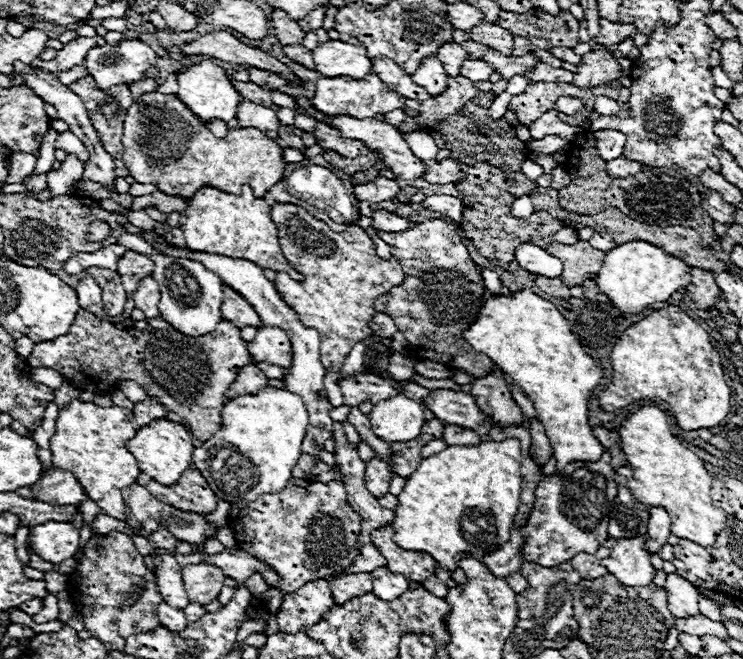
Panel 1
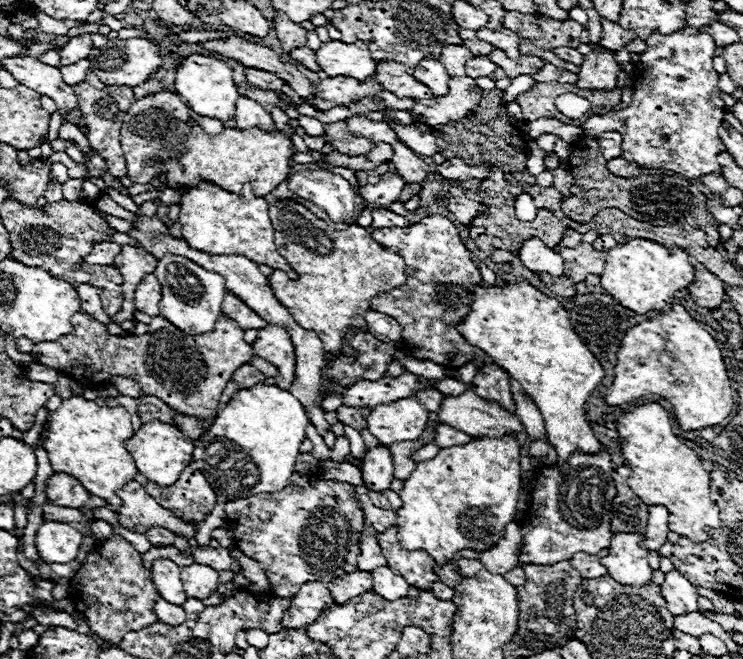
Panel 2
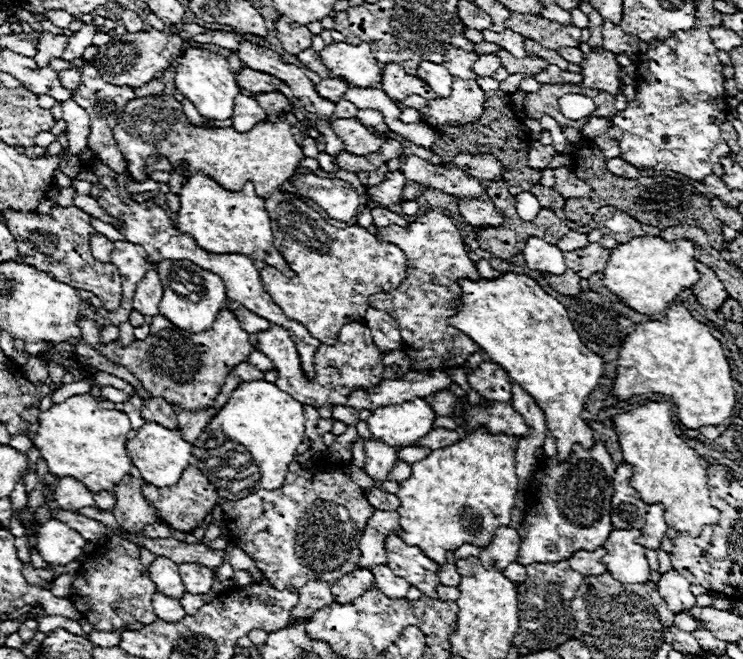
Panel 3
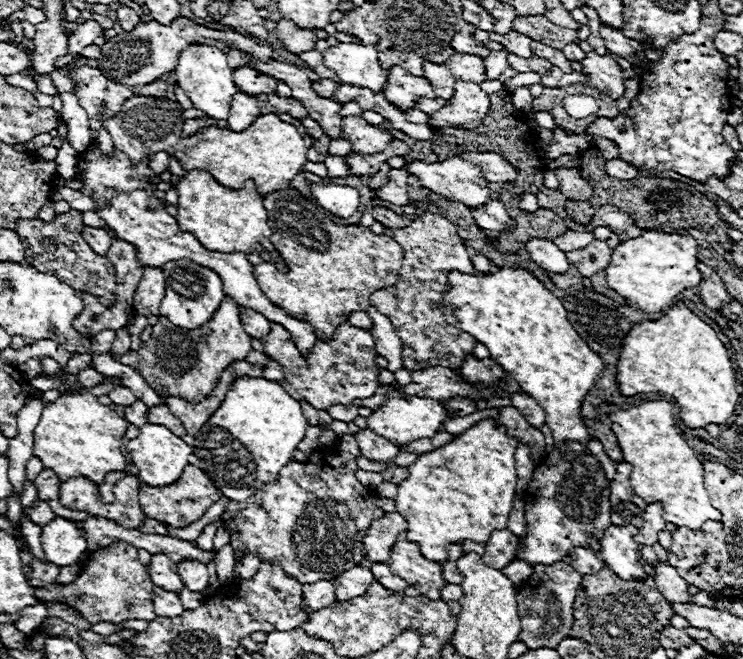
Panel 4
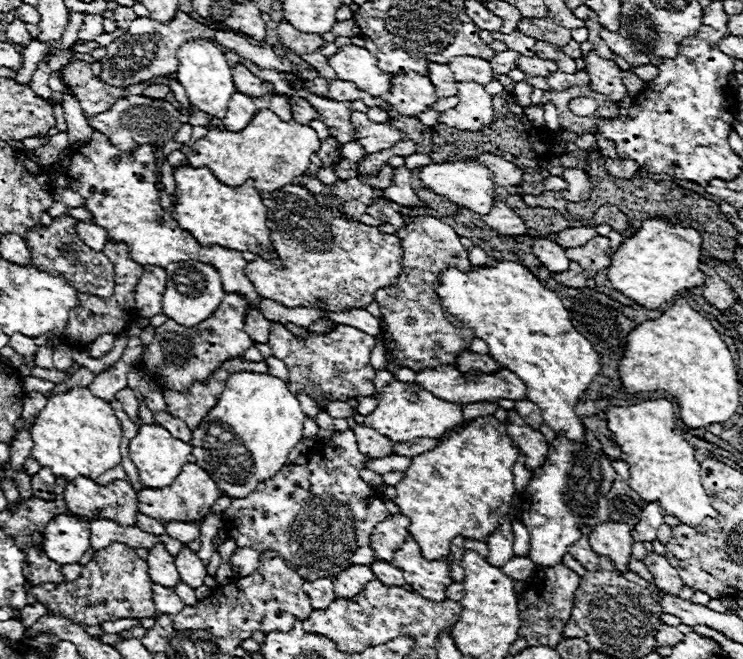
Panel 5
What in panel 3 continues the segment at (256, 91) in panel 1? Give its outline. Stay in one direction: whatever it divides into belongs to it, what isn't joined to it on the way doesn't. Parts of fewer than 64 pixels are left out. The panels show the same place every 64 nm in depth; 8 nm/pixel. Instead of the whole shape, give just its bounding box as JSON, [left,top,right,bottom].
[256,92,294,116]

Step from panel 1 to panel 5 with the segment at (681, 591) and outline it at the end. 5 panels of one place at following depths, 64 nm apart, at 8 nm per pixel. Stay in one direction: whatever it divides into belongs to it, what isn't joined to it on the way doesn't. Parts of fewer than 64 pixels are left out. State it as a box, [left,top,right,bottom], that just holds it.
[642,552,684,596]

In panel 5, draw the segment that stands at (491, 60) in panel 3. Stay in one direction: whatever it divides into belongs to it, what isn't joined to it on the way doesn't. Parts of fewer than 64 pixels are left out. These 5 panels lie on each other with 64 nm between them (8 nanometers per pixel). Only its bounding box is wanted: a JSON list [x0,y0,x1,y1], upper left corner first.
[492,50,520,76]

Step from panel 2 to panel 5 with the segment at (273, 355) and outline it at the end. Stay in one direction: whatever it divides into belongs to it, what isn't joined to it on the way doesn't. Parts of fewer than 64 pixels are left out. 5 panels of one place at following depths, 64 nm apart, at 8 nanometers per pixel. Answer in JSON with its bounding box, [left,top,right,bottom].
[268,322,374,400]

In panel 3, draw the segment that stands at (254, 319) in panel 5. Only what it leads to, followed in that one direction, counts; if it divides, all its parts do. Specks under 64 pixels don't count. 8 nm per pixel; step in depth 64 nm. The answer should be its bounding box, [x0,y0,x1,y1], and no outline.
[226,300,270,334]

